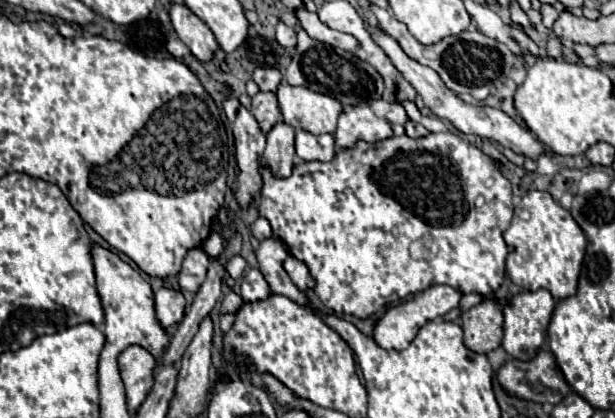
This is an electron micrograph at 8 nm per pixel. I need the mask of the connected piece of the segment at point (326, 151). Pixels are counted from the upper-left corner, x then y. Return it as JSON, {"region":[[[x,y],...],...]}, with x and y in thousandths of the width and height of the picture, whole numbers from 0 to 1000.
{"region":[[[496,311],[480,316],[480,354],[483,373],[489,383],[519,383],[519,388],[535,388],[545,373],[545,349],[541,349],[541,325],[538,321],[499,321]]]}

